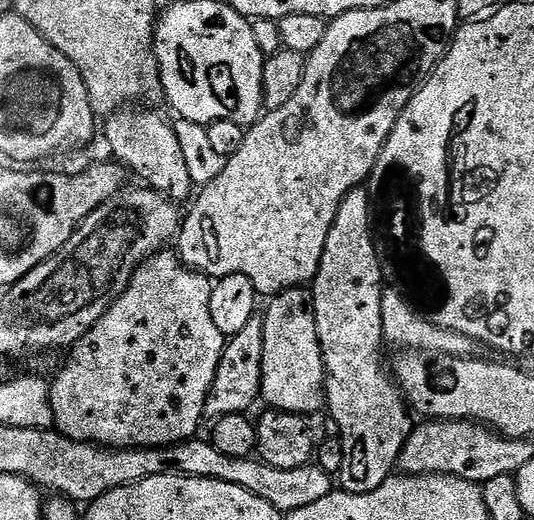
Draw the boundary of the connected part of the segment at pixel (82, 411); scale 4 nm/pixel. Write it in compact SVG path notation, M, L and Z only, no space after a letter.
M161 251L148 258L132 276L132 282L128 284L128 290L125 291L119 300L115 301L98 319L98 323L87 333L81 341L71 346L68 362L64 365L64 370L57 375L56 381L51 382L52 386L52 409L56 412L56 417L66 419L66 434L73 437L75 441L90 441L98 445L111 445L113 447L139 447L142 445L173 445L175 441L187 441L197 436L196 428L204 417L204 404L208 398L208 392L212 386L206 383L202 391L190 389L186 385L186 351L190 353L190 343L196 339L198 329L202 327L212 327L218 329L214 324L214 319L210 315L210 295L212 294L213 282L202 273L197 273L195 269L189 269L175 252Z

